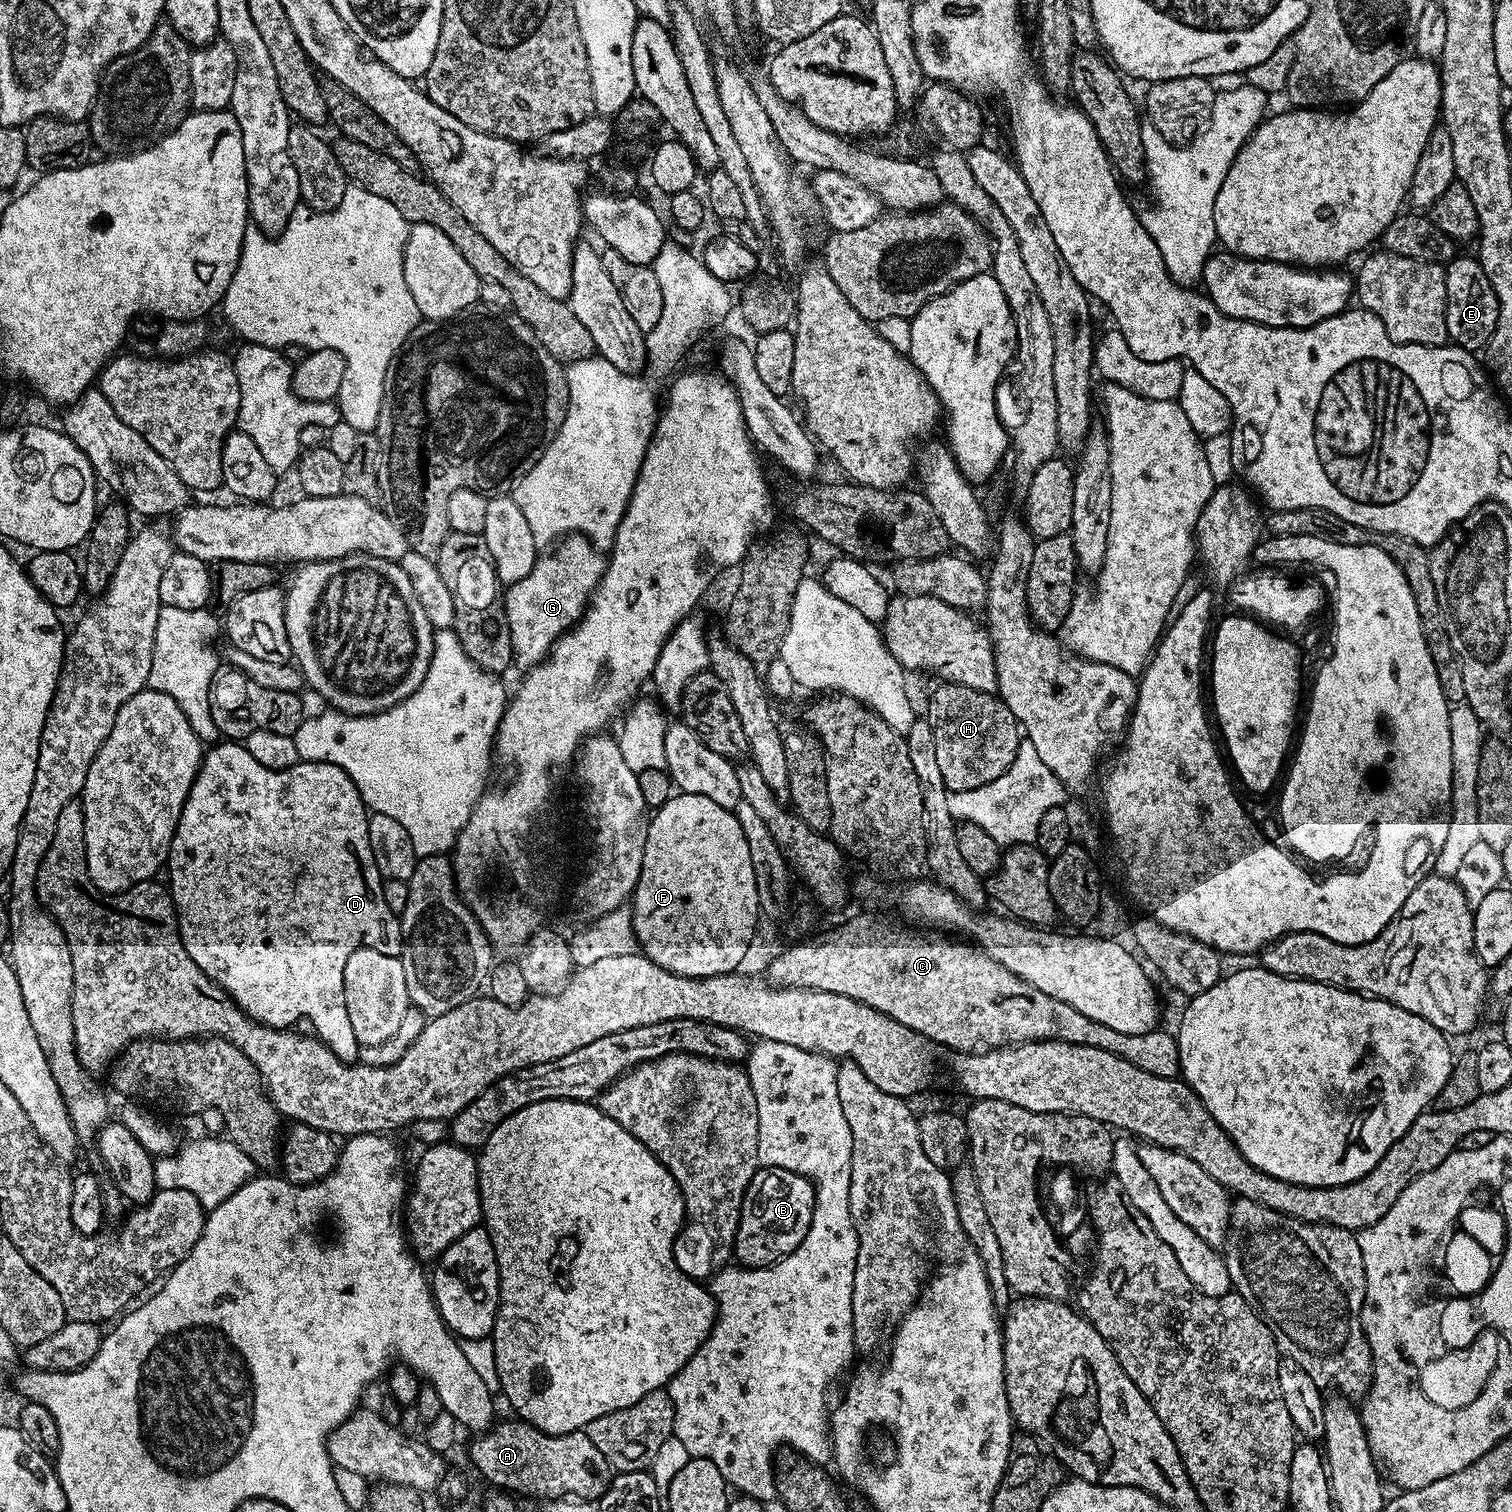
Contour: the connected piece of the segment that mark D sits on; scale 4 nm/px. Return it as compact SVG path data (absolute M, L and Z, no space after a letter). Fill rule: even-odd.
M217 742L205 751L200 769L190 788L190 794L182 806L172 845L168 848L166 873L167 887L176 903L176 919L180 926L180 937L186 946L186 954L194 958L198 970L211 978L219 988L223 988L232 1001L252 1020L268 1028L291 1029L300 1018L310 1018L315 1035L344 1064L354 1064L360 1058L360 1043L354 1038L350 1026L350 1014L346 1014L346 994L344 993L344 971L350 954L359 948L373 948L382 954L399 956L404 946L400 918L390 910L384 897L384 877L374 862L374 850L370 850L370 830L368 817L370 810L364 805L364 796L358 794L358 786L342 770L330 762L310 762L300 760L286 769L270 769L250 754L240 742Z

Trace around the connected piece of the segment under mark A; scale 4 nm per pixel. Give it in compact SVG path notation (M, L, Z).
M519 1418L511 1419L473 1439L472 1464L496 1487L493 1489L507 1490L520 1498L540 1496L541 1501L563 1496L599 1501L612 1483L614 1469L602 1458L598 1446L590 1442L587 1431L555 1436Z

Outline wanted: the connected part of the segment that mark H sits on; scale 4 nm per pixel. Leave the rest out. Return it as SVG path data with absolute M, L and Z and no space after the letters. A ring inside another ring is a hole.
M961 684L937 685L928 700L926 719L934 732L942 782L949 792L986 786L1014 762L1022 739L1022 725L999 695Z

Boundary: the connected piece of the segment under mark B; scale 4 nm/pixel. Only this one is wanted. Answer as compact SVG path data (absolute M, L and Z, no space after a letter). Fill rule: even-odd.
M761 1167L744 1191L736 1231L734 1256L748 1270L771 1268L791 1254L806 1238L816 1205L816 1188L807 1176L790 1170Z

